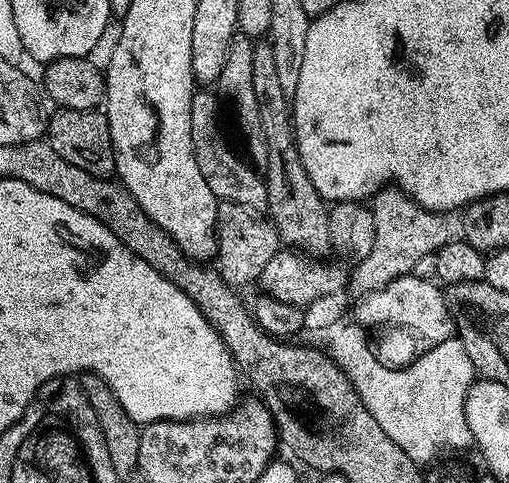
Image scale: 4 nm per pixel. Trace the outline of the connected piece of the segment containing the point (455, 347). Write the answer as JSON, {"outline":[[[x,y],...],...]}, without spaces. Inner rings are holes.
{"outline":[[[457,340],[455,344],[434,348],[430,356],[422,356],[422,360],[418,360],[418,364],[410,364],[410,368],[394,368],[394,380],[390,380],[386,388],[374,388],[374,392],[370,392],[370,384],[366,384],[360,398],[364,406],[372,410],[372,418],[380,422],[384,434],[388,434],[388,438],[408,454],[408,458],[426,466],[437,452],[445,448],[466,448],[474,444],[464,406],[475,379],[472,362],[461,340]]]}

